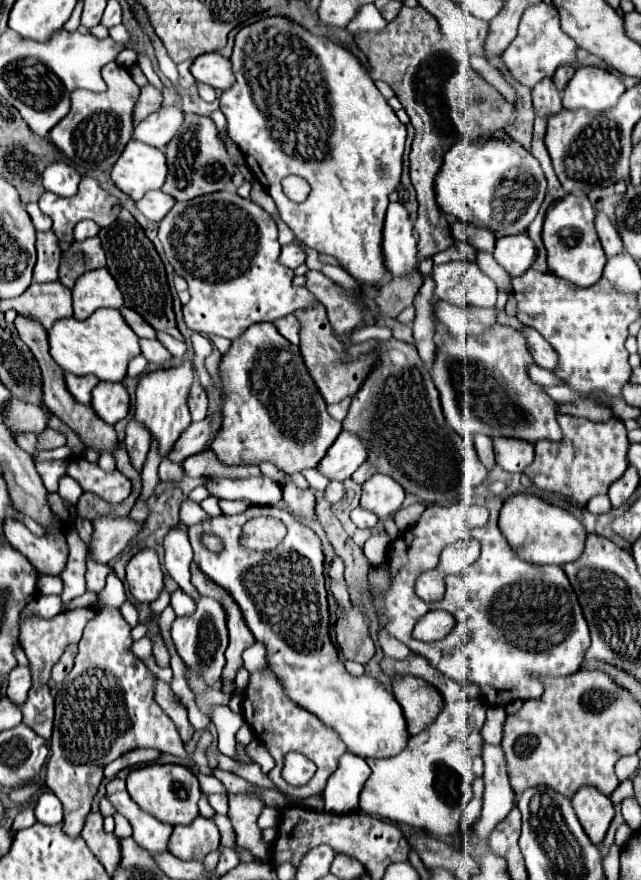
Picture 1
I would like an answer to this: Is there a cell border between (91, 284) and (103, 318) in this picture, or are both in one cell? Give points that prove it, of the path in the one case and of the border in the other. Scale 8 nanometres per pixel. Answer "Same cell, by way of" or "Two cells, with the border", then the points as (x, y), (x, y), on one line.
Two cells, with the border (73, 316), (76, 319), (84, 320), (90, 317), (92, 313), (95, 313), (98, 309), (101, 308), (122, 309)

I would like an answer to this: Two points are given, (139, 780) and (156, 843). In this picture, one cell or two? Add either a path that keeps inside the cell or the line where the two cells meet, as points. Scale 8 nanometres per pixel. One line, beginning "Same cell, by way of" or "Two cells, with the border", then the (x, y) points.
Two cells, with the border (127, 791), (130, 794), (131, 800), (137, 803), (141, 810), (150, 813), (150, 815), (159, 819), (162, 823), (173, 826)

